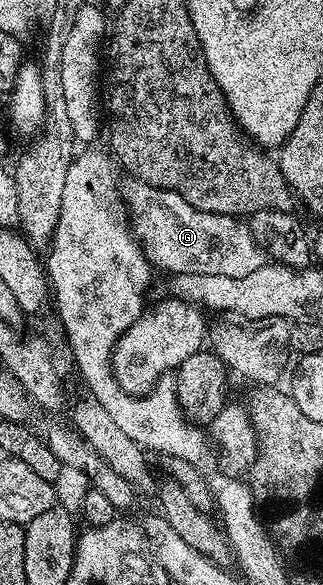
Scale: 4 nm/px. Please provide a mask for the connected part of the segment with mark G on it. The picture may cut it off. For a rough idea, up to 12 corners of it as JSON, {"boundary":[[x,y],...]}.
{"boundary":[[129,182],[142,253],[170,275],[240,279],[264,264],[245,220]]}

